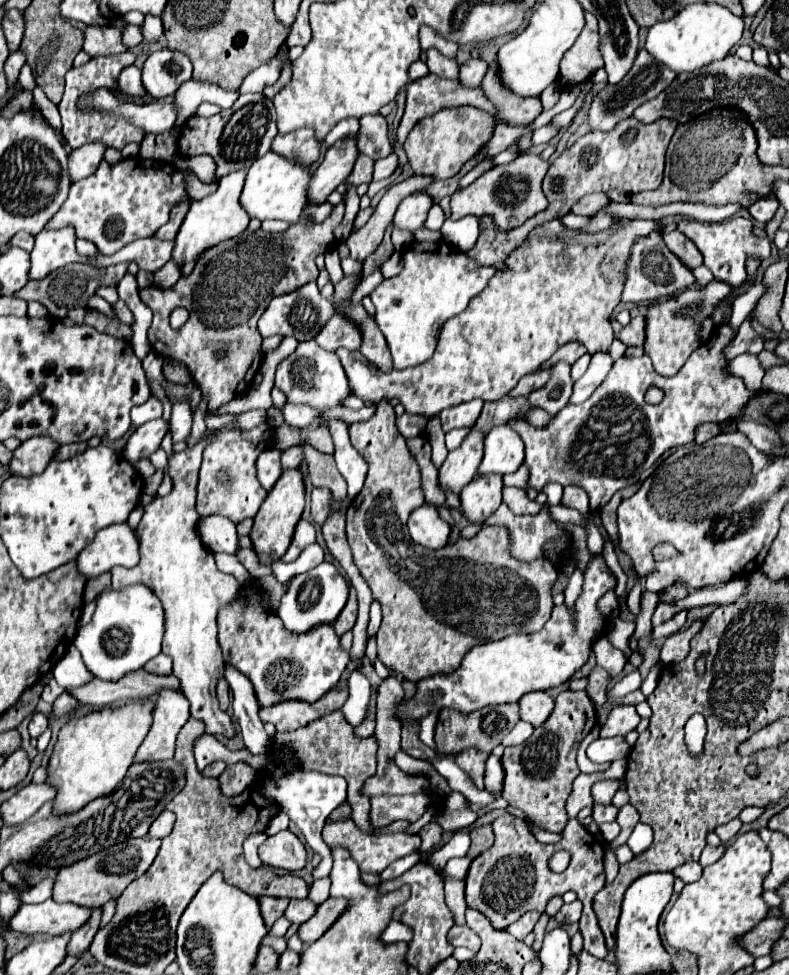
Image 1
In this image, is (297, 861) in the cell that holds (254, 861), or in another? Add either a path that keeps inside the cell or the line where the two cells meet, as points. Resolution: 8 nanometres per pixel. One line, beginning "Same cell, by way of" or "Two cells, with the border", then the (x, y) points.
Two cells, with the border (263, 865), (263, 862), (260, 860), (260, 857), (258, 856), (258, 848), (269, 837)

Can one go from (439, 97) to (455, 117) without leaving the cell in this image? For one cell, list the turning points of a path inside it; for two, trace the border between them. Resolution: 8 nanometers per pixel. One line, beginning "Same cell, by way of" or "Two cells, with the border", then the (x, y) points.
Two cells, with the border (402, 144), (406, 141), (410, 130), (422, 118), (432, 116), (432, 114), (444, 108), (475, 106), (497, 118)

